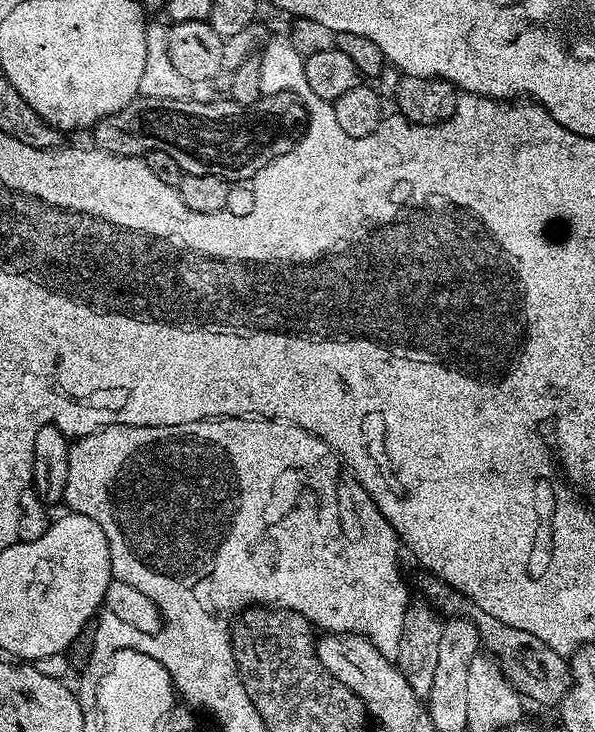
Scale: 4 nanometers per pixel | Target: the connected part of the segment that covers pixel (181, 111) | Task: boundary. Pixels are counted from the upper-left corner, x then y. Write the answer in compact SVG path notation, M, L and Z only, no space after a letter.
M274 92L261 95L258 102L250 106L235 104L230 98L224 100L171 100L170 98L146 98L137 95L122 110L102 118L91 129L95 147L116 156L143 157L150 151L166 151L178 162L184 174L214 174L218 178L235 182L251 181L271 160L282 158L295 146L308 123L308 111L304 109L303 99L290 92Z

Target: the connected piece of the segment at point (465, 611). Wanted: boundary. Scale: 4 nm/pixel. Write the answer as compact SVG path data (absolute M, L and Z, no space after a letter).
M424 574L420 580L419 595L427 600L441 617L463 618L474 622L487 655L493 657L500 665L502 674L516 687L525 701L533 700L536 704L552 706L558 706L563 702L568 687L572 685L572 669L569 661L561 653L550 650L550 646L546 646L542 638L534 638L534 634L529 634L527 630L518 630L514 626L506 626L506 622L498 622L498 618L486 614L486 610L479 608L473 600L454 590L437 576Z

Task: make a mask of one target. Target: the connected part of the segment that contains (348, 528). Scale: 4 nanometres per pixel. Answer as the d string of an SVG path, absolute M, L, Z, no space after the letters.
M221 416L219 418L209 418L198 422L186 422L182 426L126 426L125 424L111 424L109 428L98 428L94 434L82 436L71 441L68 450L68 465L66 466L66 490L64 491L63 503L71 511L84 514L89 518L94 518L102 531L106 534L106 542L109 543L109 558L112 563L112 575L115 579L126 582L127 585L134 586L137 590L142 590L147 598L152 598L157 604L157 608L163 616L163 625L172 624L172 644L180 644L180 652L204 652L204 660L226 660L232 653L232 626L237 615L246 608L253 606L263 606L265 608L287 608L289 612L302 614L308 623L325 633L330 632L353 632L355 636L364 636L374 645L384 656L395 658L398 654L398 641L402 638L402 618L406 618L406 610L410 603L408 588L404 585L404 580L400 577L400 552L402 545L397 536L394 526L380 513L378 506L366 494L366 490L342 467L339 456L333 452L332 448L325 440L319 440L312 432L302 430L297 424L288 424L285 420L262 420L259 418L245 418L242 416Z

